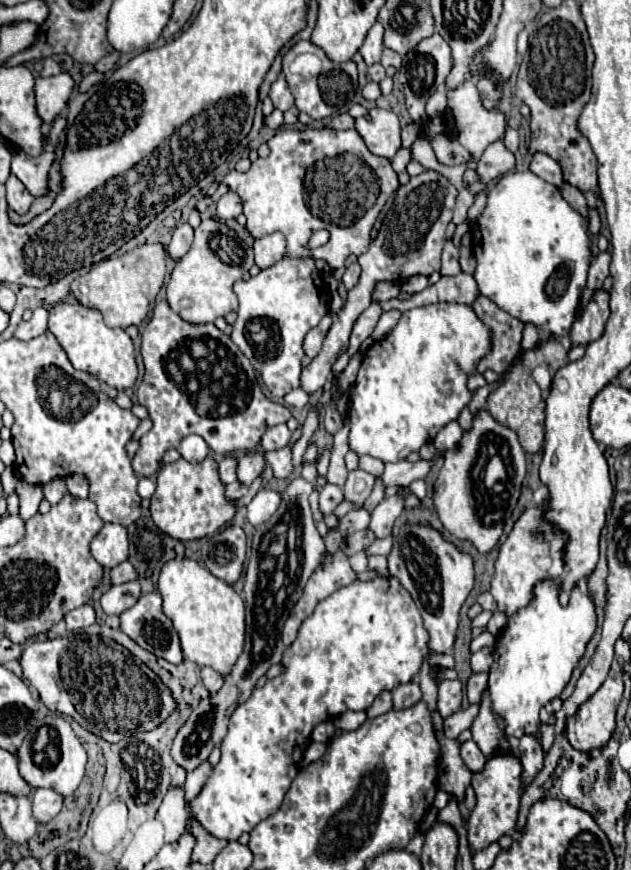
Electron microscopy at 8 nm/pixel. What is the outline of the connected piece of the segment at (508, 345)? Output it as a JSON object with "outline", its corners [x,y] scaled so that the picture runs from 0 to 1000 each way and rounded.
{"outline":[[[764,339],[754,341],[748,355],[754,357],[758,367],[777,378],[780,385],[780,401],[770,410],[758,415],[754,429],[767,429],[770,424],[796,429],[805,422],[805,415],[824,403],[830,371],[808,364],[805,360],[767,360],[777,357],[777,346]]]}

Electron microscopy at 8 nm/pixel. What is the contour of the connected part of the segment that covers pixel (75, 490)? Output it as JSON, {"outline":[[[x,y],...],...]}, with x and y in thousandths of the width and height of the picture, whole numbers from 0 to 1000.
{"outline":[[[124,545],[108,546],[103,549],[103,554],[108,567],[114,571],[124,571],[124,574],[136,574],[139,571],[139,553],[136,553],[136,548]]]}

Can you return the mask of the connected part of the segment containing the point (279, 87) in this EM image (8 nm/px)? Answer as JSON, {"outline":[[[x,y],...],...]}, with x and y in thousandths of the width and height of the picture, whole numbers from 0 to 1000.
{"outline":[[[444,86],[441,93],[431,98],[431,102],[428,102],[428,114],[431,114],[434,123],[444,125],[447,130],[456,128],[456,125],[466,121],[466,111],[463,111],[463,107],[460,107],[460,102],[456,102],[456,95],[453,95],[450,86]]]}

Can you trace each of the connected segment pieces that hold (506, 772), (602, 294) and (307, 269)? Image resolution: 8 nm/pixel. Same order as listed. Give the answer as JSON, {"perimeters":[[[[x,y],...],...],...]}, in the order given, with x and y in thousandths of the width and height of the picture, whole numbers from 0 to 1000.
{"perimeters":[[[[783,868],[780,872],[773,872],[767,884],[748,891],[748,905],[758,921],[742,941],[742,969],[748,974],[748,980],[754,980],[786,969],[818,948],[827,909],[827,882],[821,868]]],[[[951,332],[951,334],[945,334],[945,339],[938,339],[932,351],[922,353],[922,357],[913,364],[906,380],[903,380],[906,397],[932,397],[954,385],[957,374],[967,362],[964,346],[967,346],[964,334]]],[[[450,295],[425,309],[415,309],[393,323],[374,323],[371,337],[380,346],[368,392],[396,413],[418,443],[434,456],[450,456],[475,445],[479,392],[485,383],[520,360],[520,334],[494,295]]]]}

